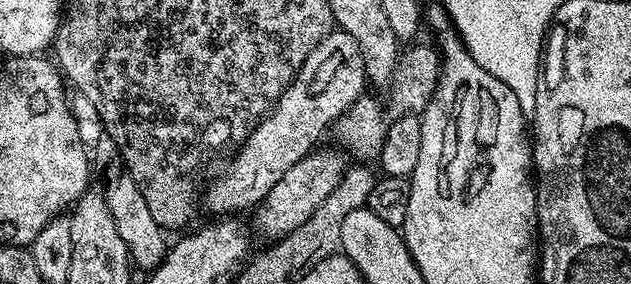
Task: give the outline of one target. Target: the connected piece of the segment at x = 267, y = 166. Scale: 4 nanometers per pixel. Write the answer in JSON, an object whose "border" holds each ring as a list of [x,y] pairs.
{"border":[[[341,30],[328,33],[316,50],[308,54],[298,77],[286,87],[278,103],[233,153],[234,161],[207,186],[206,192],[204,188],[205,207],[207,204],[215,212],[215,217],[226,218],[261,204],[268,190],[280,182],[290,167],[319,147],[318,139],[333,129],[334,123],[364,95],[367,88],[366,67],[360,46],[356,46],[356,38]]]}

